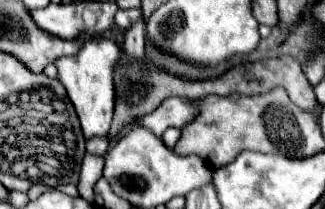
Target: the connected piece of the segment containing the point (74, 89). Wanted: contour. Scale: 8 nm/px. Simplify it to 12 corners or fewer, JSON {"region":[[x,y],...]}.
{"region":[[92,41],[56,61],[86,139],[104,137],[114,113],[120,51]]}

